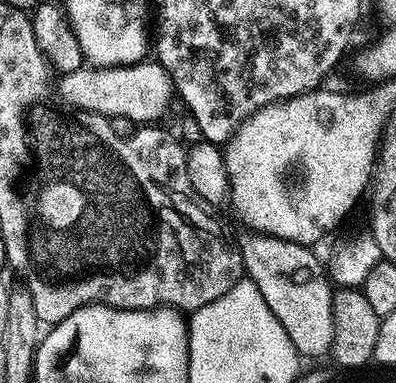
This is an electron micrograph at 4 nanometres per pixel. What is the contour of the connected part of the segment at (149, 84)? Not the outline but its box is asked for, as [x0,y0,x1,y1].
[58,59,175,125]

